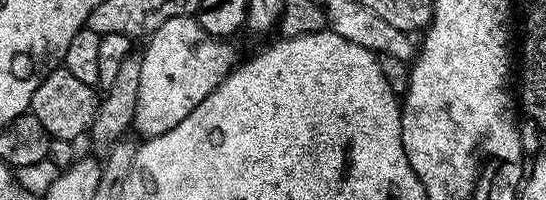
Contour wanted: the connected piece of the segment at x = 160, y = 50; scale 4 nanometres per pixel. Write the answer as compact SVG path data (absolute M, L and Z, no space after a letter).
M174 20L163 24L155 36L148 39L149 47L141 54L141 75L139 76L139 98L133 116L132 129L141 133L142 139L154 138L163 132L171 132L183 116L187 116L224 80L234 69L233 50L228 41L208 37L195 20Z

